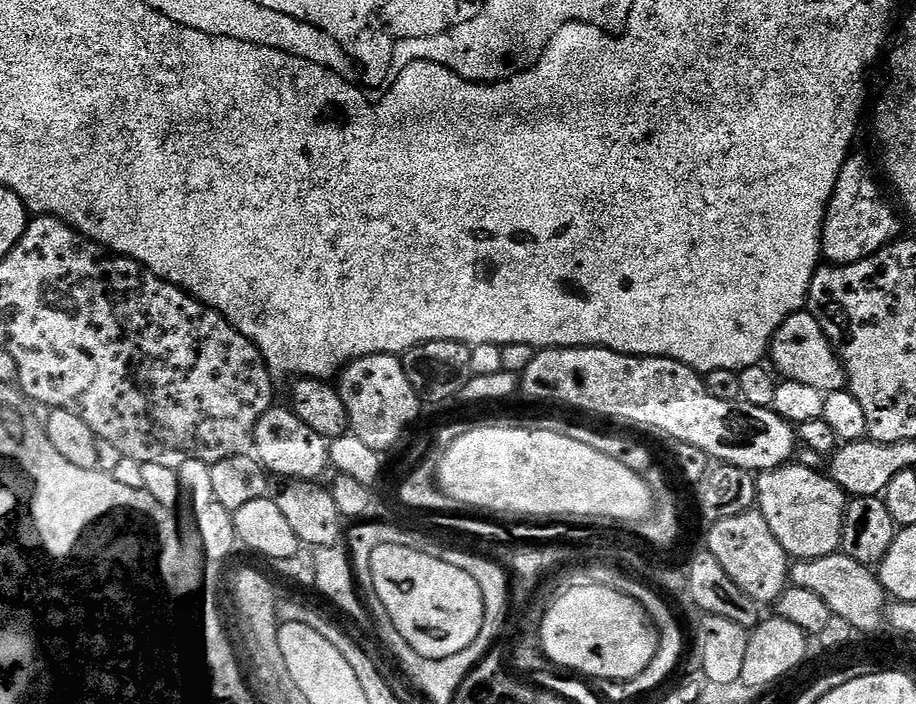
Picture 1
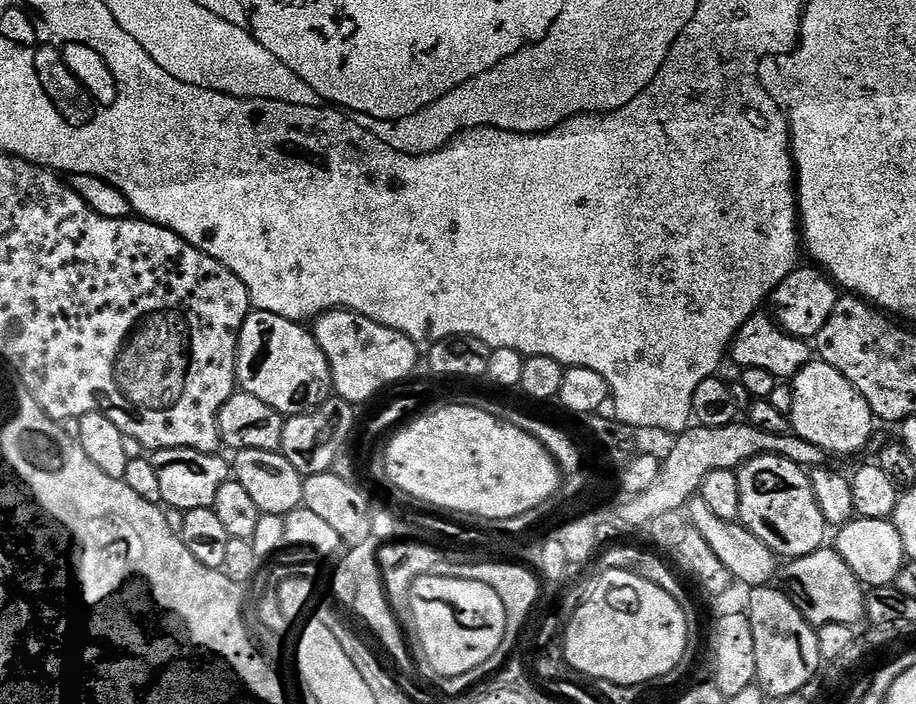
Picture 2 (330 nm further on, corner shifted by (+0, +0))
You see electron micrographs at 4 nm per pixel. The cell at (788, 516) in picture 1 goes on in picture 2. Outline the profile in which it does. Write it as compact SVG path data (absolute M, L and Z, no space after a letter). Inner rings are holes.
M759 456L739 469L738 475L742 490L742 510L739 523L749 528L758 538L762 538L762 542L766 542L766 546L770 546L770 550L774 550L777 557L805 556L814 554L819 548L825 547L827 540L824 539L827 538L828 532L830 536L830 525L826 522L814 498L812 477L805 469L782 456Z

